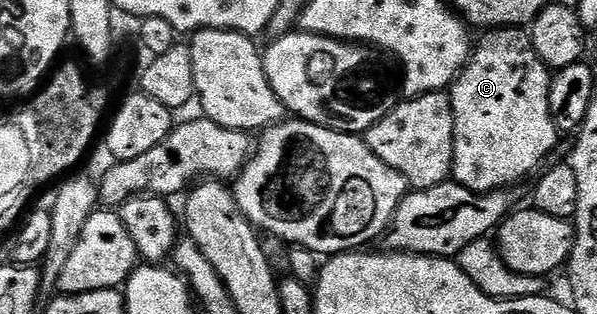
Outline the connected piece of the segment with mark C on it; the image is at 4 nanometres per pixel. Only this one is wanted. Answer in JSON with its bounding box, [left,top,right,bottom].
[451,26,559,194]

